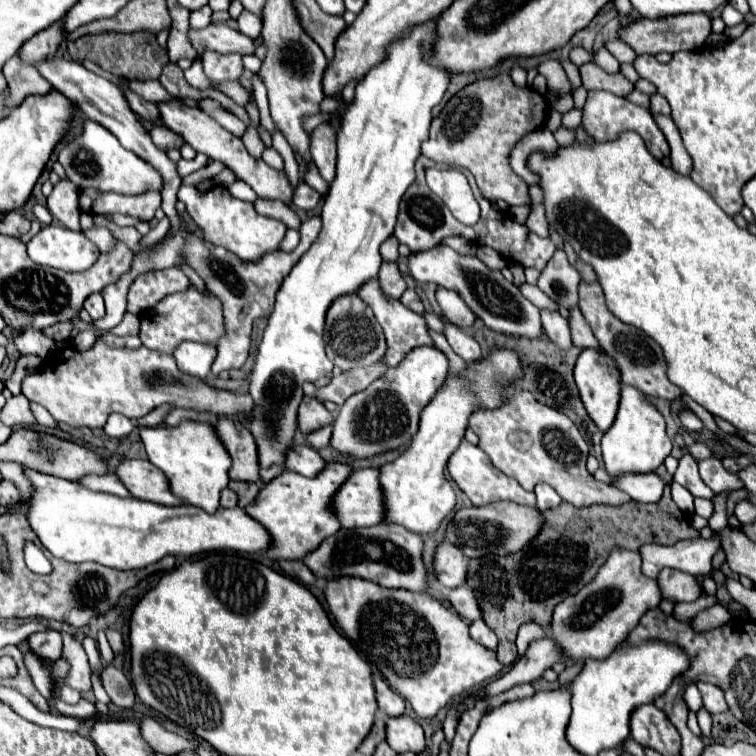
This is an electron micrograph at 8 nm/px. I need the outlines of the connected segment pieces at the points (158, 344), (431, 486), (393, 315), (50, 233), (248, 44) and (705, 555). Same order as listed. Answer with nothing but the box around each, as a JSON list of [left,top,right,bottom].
[[140,284,226,354],[380,350,520,536],[358,280,434,368],[28,226,98,272],[190,24,256,54],[640,534,722,580]]

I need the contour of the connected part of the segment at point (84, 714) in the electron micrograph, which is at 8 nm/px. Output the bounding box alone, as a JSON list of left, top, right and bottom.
[54,692,98,719]

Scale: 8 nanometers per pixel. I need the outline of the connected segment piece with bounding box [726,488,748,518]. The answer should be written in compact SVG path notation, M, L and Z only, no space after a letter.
M741 488L739 490L735 490L731 492L728 498L727 507L726 507L726 513L728 518L734 513L736 502L738 502L738 500L742 500L746 498L747 495L748 495L748 492L745 488Z

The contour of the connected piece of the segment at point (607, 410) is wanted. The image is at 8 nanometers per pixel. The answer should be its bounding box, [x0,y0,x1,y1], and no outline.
[574,350,620,432]

